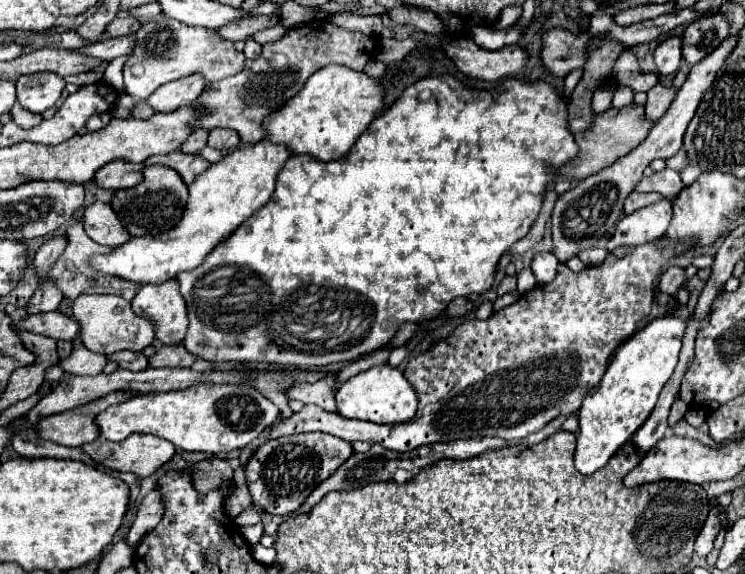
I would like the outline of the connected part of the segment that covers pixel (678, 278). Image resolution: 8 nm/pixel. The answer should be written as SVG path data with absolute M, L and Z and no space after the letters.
M669 267L661 279L659 279L659 289L663 293L669 293L669 295L675 295L679 291L679 287L685 283L685 269L681 267Z

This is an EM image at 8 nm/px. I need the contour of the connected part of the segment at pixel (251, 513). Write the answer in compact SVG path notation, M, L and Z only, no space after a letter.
M249 507L249 509L245 509L235 521L237 521L241 527L245 527L245 525L255 525L255 523L261 521L261 515L259 515L259 511L257 511L255 507Z

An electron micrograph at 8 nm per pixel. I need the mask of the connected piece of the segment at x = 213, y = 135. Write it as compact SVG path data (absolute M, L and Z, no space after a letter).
M211 129L209 131L209 147L219 149L219 151L231 151L241 145L241 139L235 131L229 129Z

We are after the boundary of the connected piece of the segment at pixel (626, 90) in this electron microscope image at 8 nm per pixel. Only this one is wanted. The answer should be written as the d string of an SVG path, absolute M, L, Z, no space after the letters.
M617 85L617 93L613 97L613 107L625 107L633 103L633 89L627 85Z

